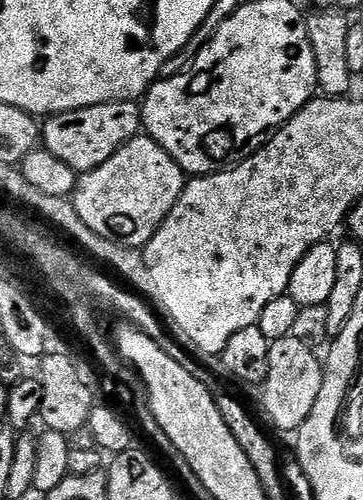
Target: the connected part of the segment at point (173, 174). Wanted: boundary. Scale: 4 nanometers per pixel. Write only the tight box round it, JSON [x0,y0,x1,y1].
[73,133,185,241]

